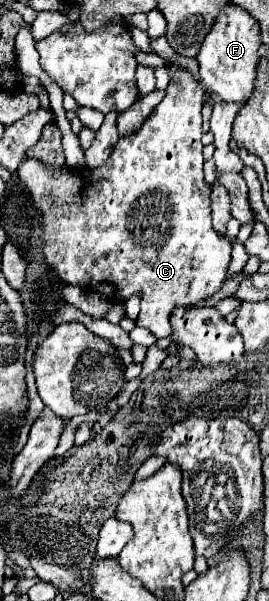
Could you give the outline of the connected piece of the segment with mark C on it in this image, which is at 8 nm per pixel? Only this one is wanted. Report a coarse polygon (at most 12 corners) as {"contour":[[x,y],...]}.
{"contour":[[203,85],[97,169],[25,159],[47,263],[169,337],[227,281]]}

